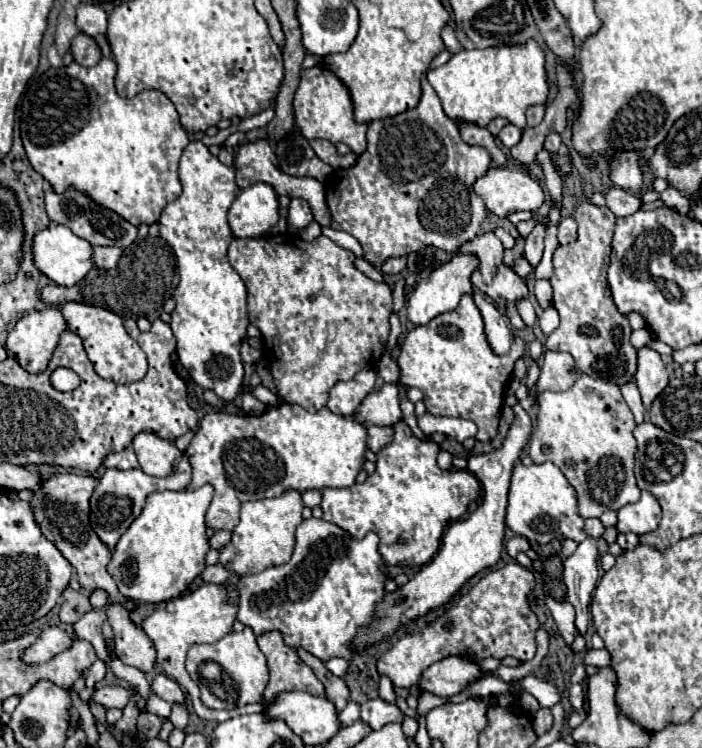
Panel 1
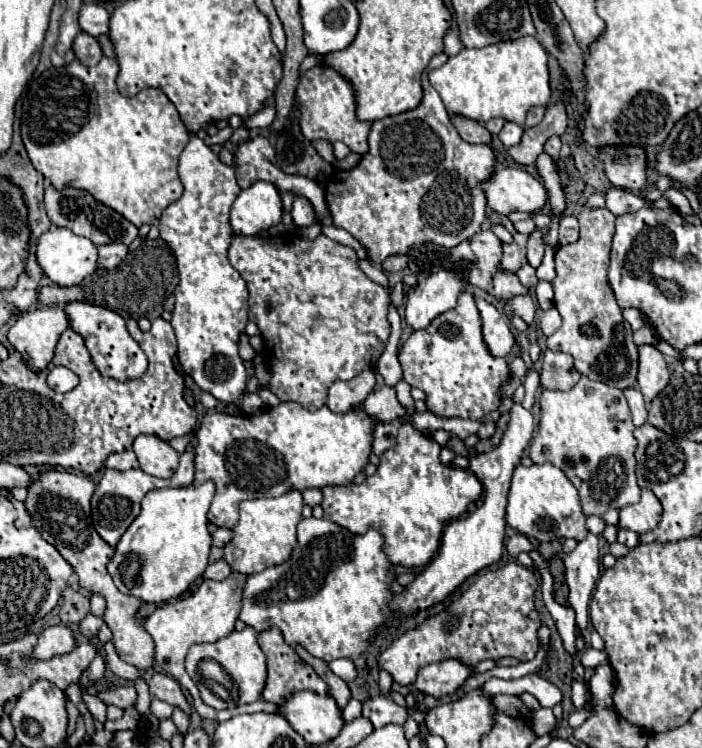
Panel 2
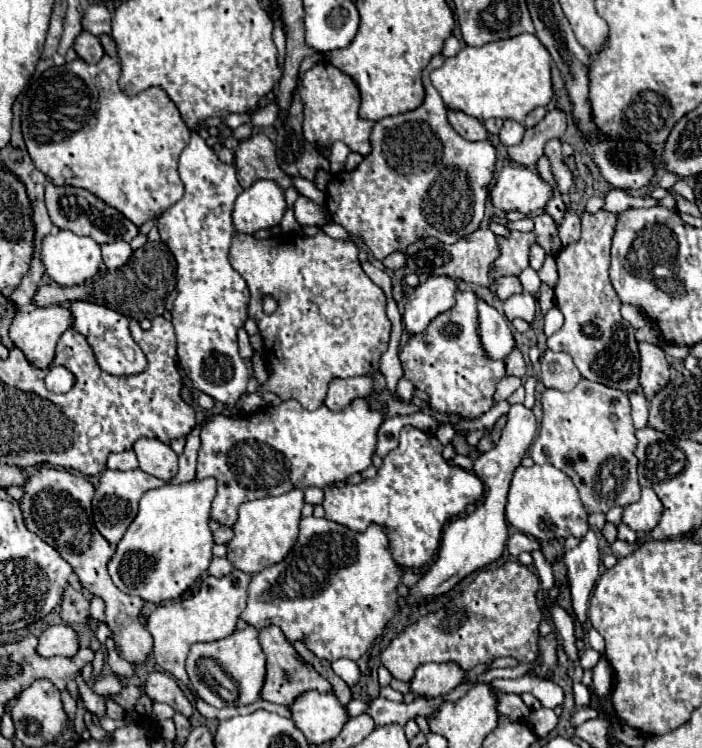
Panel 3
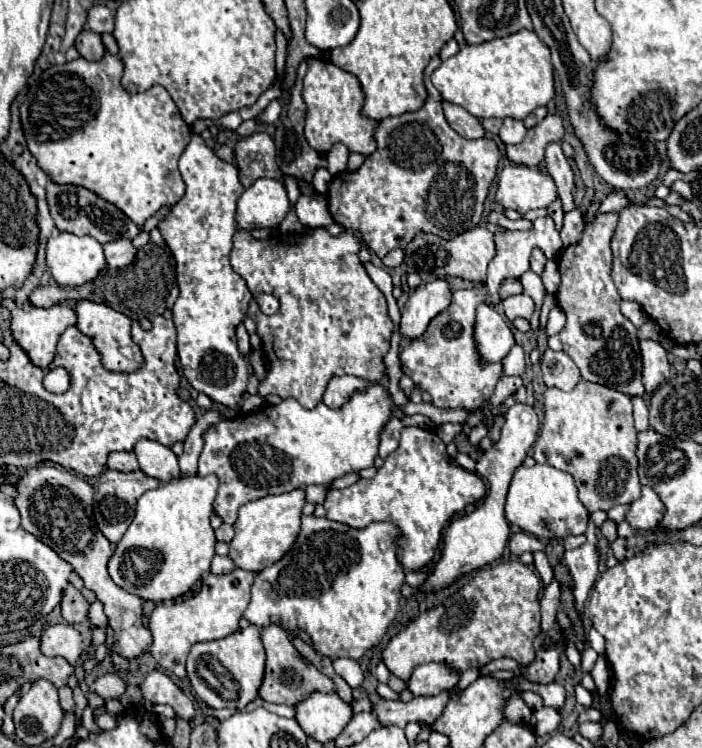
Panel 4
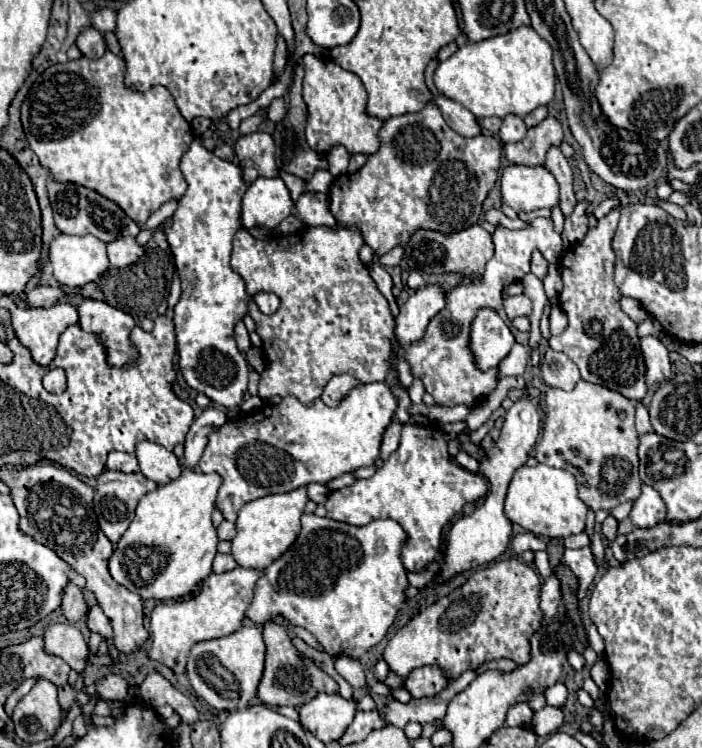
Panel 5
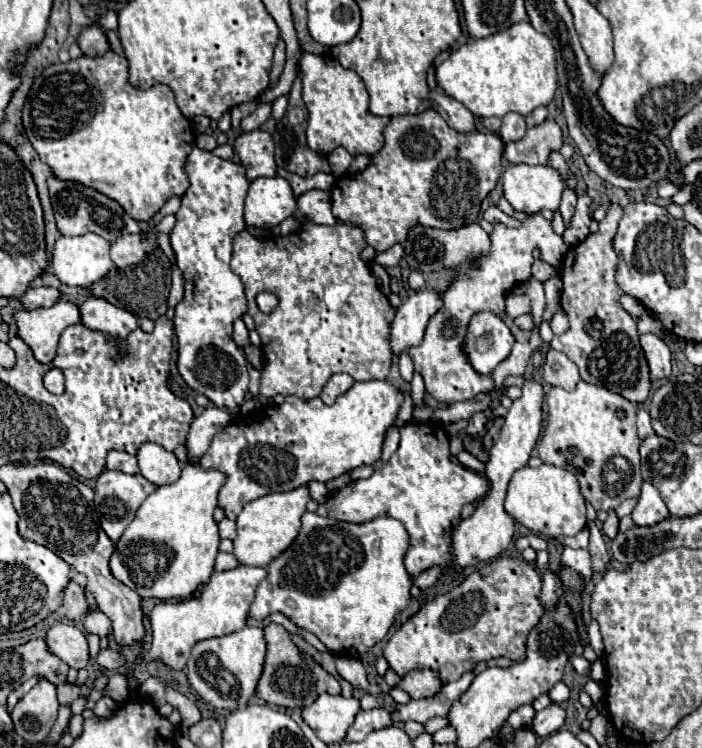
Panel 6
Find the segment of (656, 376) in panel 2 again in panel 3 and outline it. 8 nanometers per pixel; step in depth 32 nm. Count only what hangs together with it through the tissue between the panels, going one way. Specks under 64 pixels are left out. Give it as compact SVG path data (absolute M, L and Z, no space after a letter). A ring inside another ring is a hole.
M640 342L640 384L648 400L668 382L668 368L666 354L658 344Z

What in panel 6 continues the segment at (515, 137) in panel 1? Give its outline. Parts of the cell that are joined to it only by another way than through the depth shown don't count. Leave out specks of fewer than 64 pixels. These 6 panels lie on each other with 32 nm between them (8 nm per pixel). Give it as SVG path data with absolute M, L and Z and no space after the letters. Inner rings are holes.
M508 112L502 118L502 128L500 128L500 138L504 142L512 142L512 140L520 140L526 132L526 124L524 124L524 116L518 112Z

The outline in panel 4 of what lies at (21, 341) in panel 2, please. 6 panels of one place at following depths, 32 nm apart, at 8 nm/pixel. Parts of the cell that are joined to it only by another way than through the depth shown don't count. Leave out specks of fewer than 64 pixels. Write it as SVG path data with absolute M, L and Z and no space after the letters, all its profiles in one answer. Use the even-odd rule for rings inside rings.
M3 298L1 305L8 308L12 312L12 334L14 340L28 352L30 360L40 366L40 368L48 368L48 364L54 360L56 354L56 344L60 334L76 324L76 310L66 306L66 304L54 304L50 308L34 308L30 306L30 310L19 308L12 299Z

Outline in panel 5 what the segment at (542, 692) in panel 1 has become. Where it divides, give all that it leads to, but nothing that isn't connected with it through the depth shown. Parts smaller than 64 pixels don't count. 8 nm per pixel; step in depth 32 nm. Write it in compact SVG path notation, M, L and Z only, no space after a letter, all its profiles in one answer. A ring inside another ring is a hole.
M556 682L554 686L544 690L544 696L546 696L550 706L562 706L566 702L566 698L568 698L568 690L566 690L566 686L562 682Z

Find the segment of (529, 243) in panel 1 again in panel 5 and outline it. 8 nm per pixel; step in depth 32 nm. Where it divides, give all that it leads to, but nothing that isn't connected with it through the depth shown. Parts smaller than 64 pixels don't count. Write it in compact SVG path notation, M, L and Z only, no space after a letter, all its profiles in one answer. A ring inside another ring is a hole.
M535 250L532 253L532 274L536 278L540 278L540 280L548 274L548 262L544 260L544 256L540 254L539 250Z

